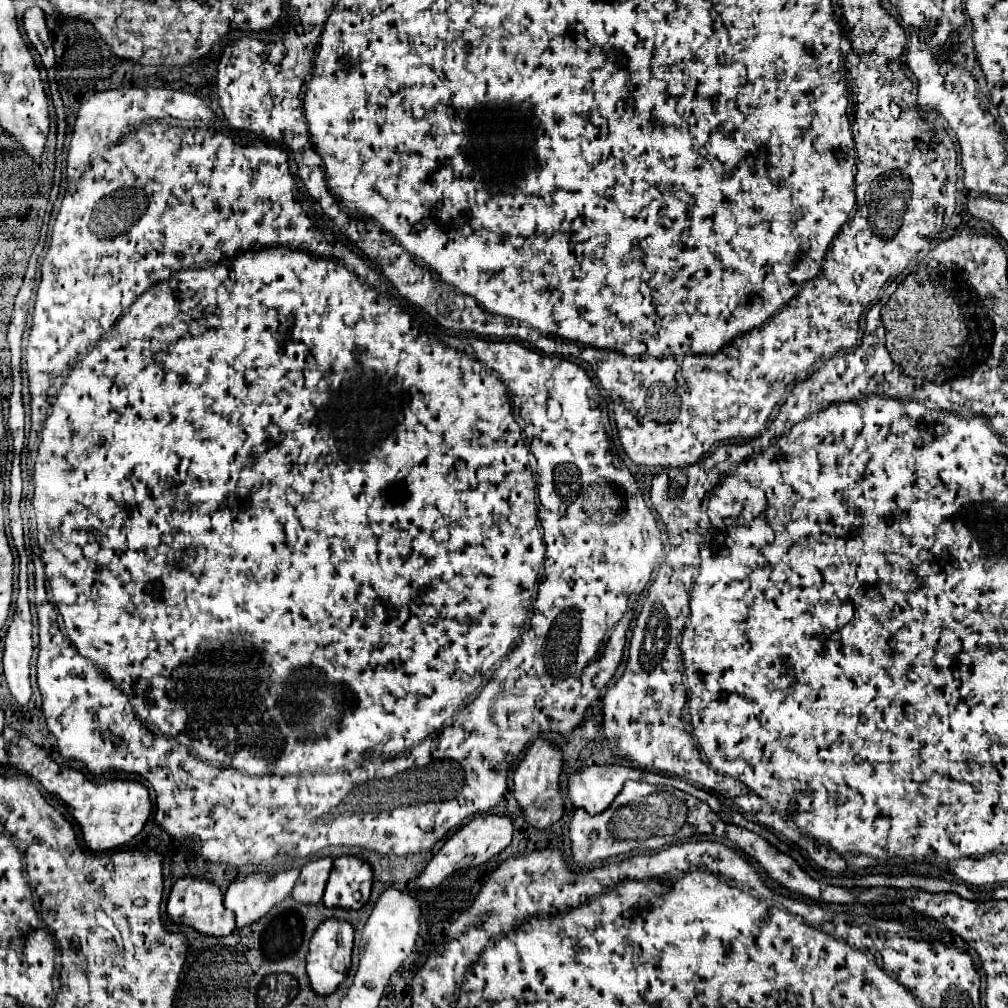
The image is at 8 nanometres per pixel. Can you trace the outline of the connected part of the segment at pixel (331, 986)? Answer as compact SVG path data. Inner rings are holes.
M328 919L328 921L324 921L324 925L320 925L320 929L316 929L316 933L310 941L310 953L306 957L306 975L308 975L312 991L318 997L332 995L346 979L346 975L350 971L352 941L354 941L354 929L346 921Z

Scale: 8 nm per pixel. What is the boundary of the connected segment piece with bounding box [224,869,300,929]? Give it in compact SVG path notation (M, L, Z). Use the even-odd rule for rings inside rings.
M298 869L282 871L276 875L254 873L242 881L234 881L224 895L224 907L234 911L236 929L244 929L256 923L272 907L284 901L292 893L298 881L298 873Z

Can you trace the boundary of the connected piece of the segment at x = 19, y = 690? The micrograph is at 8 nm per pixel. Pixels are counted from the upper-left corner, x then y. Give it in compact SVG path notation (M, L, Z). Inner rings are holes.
M20 557L20 575L18 575L18 583L20 583L20 591L18 591L18 601L16 601L16 611L14 611L14 619L8 627L6 639L4 639L4 675L8 681L8 687L14 695L14 699L20 705L28 705L30 697L32 697L32 689L30 689L30 659L32 659L32 615L28 600L28 571L26 571L26 563L28 557Z

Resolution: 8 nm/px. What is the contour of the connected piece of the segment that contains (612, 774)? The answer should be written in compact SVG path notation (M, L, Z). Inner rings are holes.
M592 765L592 767L586 767L586 769L570 775L568 795L572 797L572 807L574 809L584 809L588 815L600 815L604 809L608 809L608 805L620 793L622 785L628 779L640 781L642 773L644 771L634 769L634 767L626 767L626 765Z

